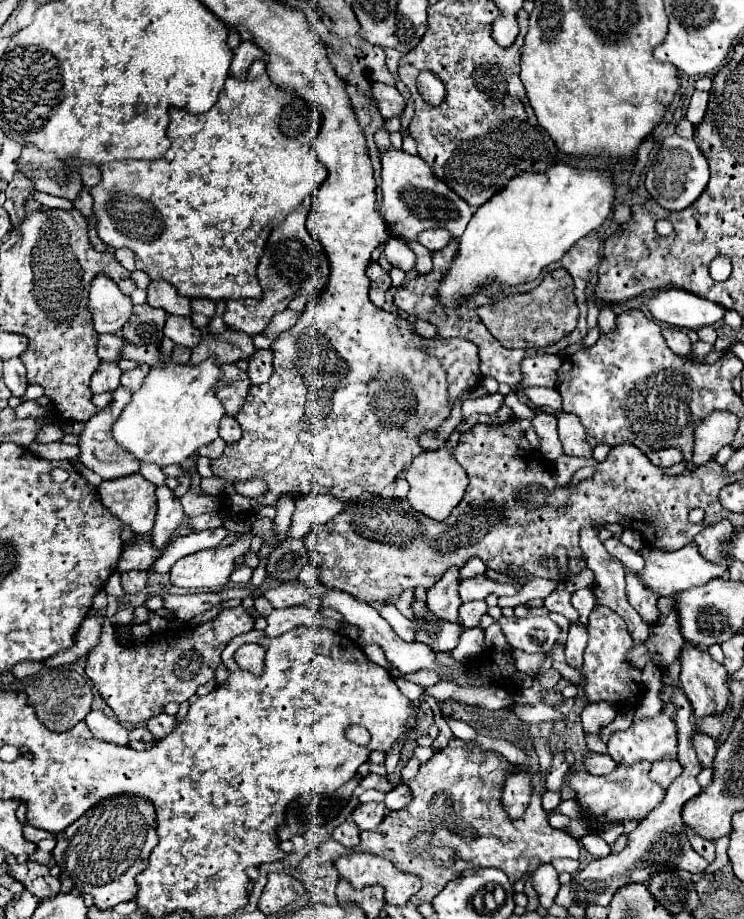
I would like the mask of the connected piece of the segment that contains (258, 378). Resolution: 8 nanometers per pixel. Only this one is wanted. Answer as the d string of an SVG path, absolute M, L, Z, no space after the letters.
M255 350L253 352L253 358L249 360L249 378L255 386L263 384L269 380L271 372L273 372L273 364L271 364L271 358L273 358L273 352L271 350Z

